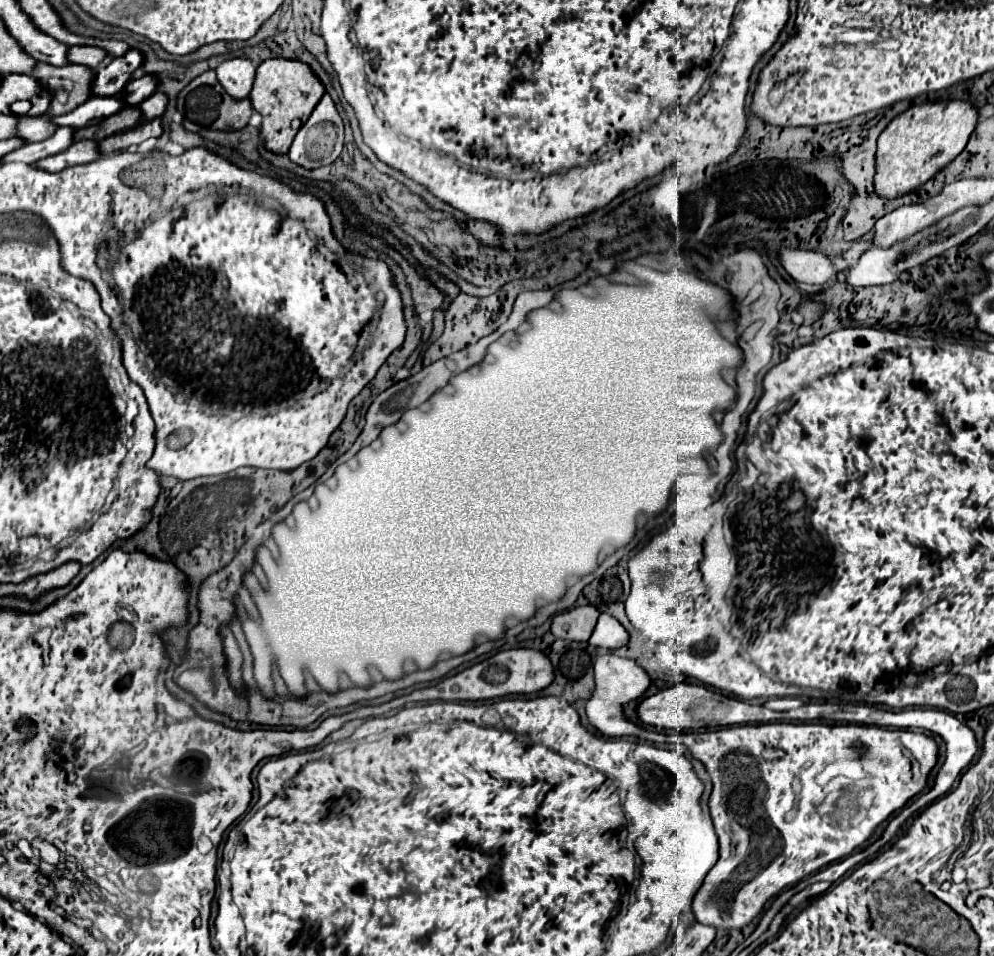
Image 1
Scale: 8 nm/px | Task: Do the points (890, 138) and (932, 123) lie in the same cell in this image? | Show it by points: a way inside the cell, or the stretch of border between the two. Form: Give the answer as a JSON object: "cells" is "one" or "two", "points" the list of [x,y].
{"cells":"one","points":[[912,133]]}

